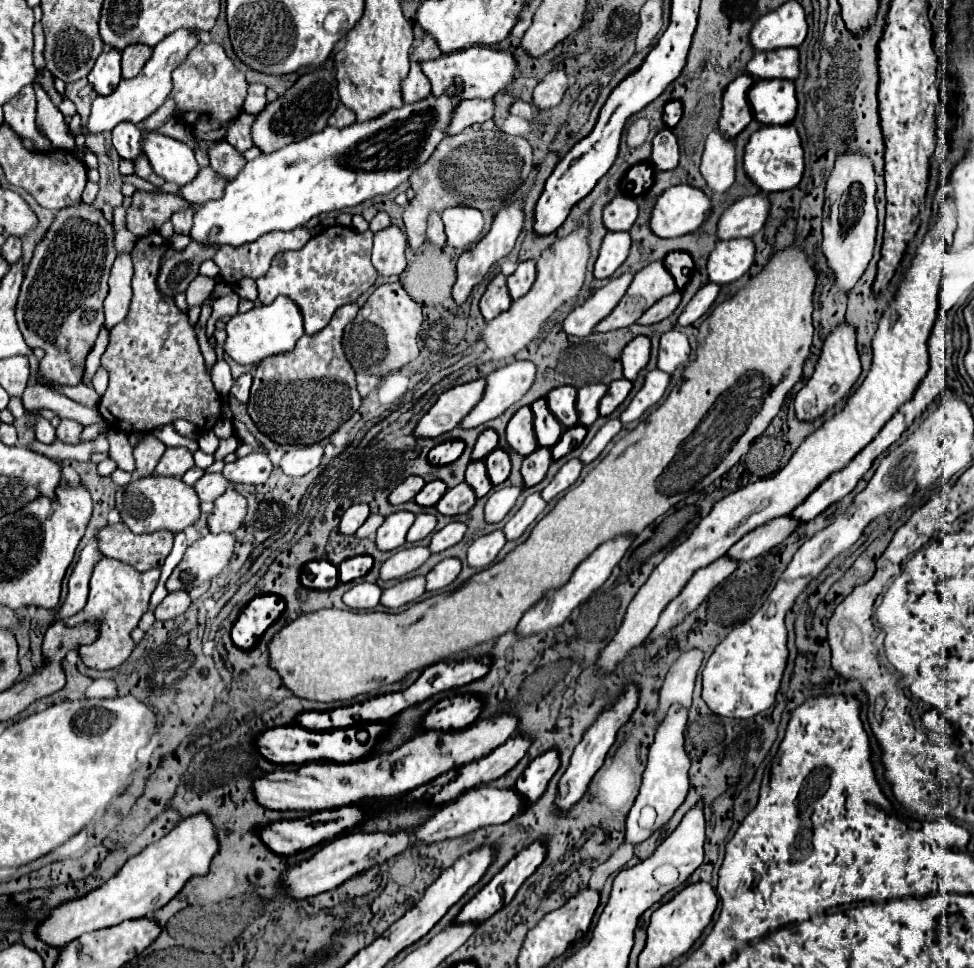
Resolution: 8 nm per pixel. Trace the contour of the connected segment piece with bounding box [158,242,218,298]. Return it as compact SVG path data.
M190 242L184 252L168 248L166 256L162 256L158 272L160 294L174 298L178 292L186 292L188 284L198 276L200 264L204 260L210 260L216 250L218 246L200 246L196 242Z

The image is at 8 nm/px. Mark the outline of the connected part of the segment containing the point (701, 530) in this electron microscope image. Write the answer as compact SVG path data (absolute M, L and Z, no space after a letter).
M924 236L924 242L916 248L912 264L902 276L892 302L880 318L878 330L872 338L872 366L864 382L830 420L826 420L798 446L798 450L780 472L770 478L746 484L738 492L718 500L712 512L698 522L688 540L678 544L654 568L646 584L630 602L618 634L608 644L608 648L604 648L604 654L598 660L598 666L604 672L606 668L608 672L616 668L616 664L620 664L634 646L650 636L666 604L680 594L680 590L696 570L724 556L736 544L736 540L746 536L750 530L770 522L776 516L790 514L798 504L806 500L812 490L816 490L822 480L826 480L832 472L844 468L876 436L876 432L882 430L882 426L892 418L892 412L896 412L900 404L912 398L920 380L928 372L928 336L938 312L938 274L942 274L940 248L932 244L930 236Z

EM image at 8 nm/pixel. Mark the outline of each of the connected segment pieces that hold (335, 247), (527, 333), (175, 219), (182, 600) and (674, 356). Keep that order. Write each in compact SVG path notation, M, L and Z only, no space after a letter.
M330 226L316 234L304 248L282 252L272 260L270 270L256 280L258 300L262 304L274 302L278 296L288 296L304 316L304 332L320 332L340 306L352 304L376 282L376 270L370 262L372 232L358 234L352 228Z
M580 224L574 228L572 234L568 234L566 238L558 240L554 246L544 250L542 258L536 262L538 274L536 274L536 282L530 288L530 292L524 294L522 298L514 300L506 312L502 312L494 320L486 322L484 330L478 334L478 340L486 344L486 350L490 352L490 360L502 360L502 358L514 356L516 352L526 348L540 332L546 318L556 308L560 308L566 300L578 296L578 292L584 284L586 262L588 262L588 254L590 254L588 232L590 232L590 226Z
M180 208L172 214L172 224L174 224L174 232L182 232L182 234L188 234L190 228L192 228L192 214L194 210L192 208Z
M176 590L170 592L154 610L156 620L172 620L180 614L184 614L184 610L190 606L190 596L186 590Z
M672 330L660 336L660 348L658 348L658 368L672 374L680 364L684 364L690 356L690 344L686 334Z

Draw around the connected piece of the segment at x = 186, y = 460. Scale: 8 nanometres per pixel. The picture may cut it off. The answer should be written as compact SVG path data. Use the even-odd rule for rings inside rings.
M166 448L166 452L160 458L154 474L156 476L174 476L174 478L180 478L192 466L194 466L192 452L188 452L186 448Z

